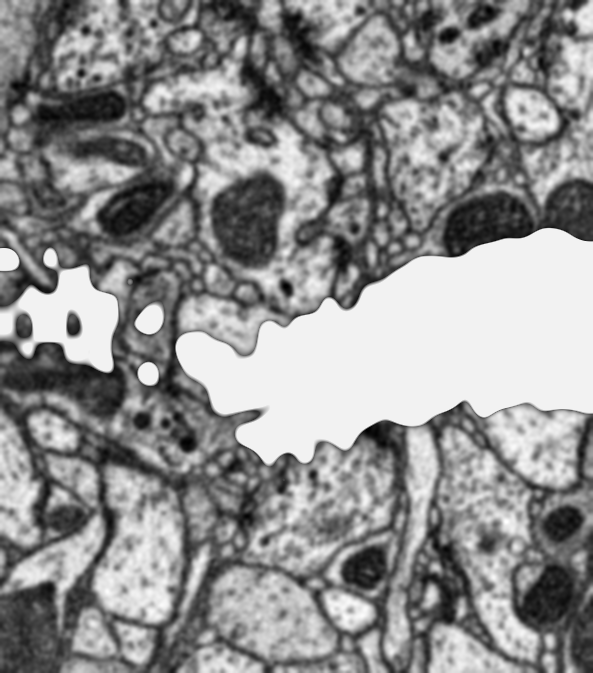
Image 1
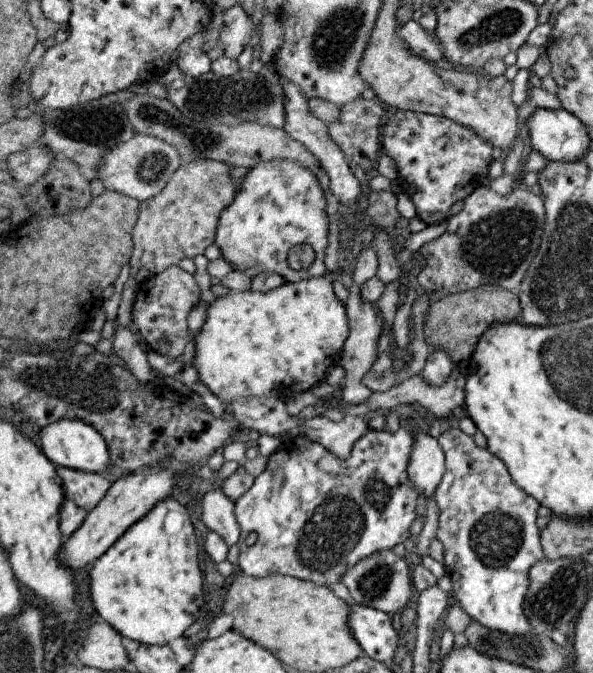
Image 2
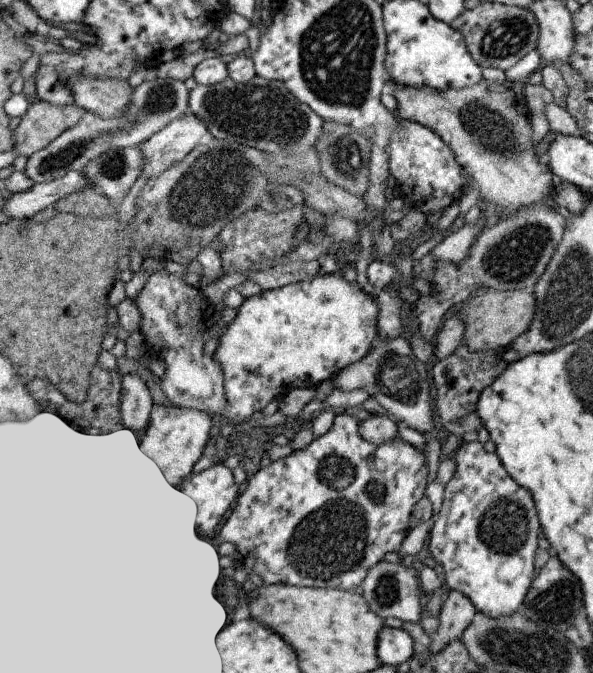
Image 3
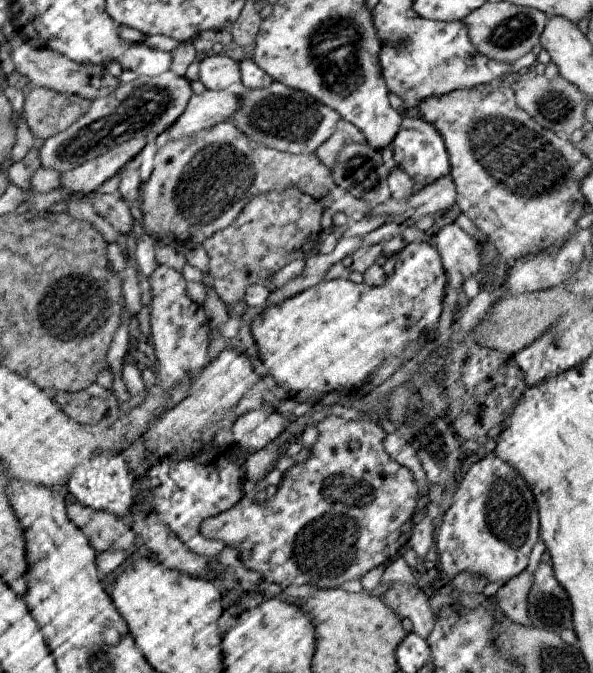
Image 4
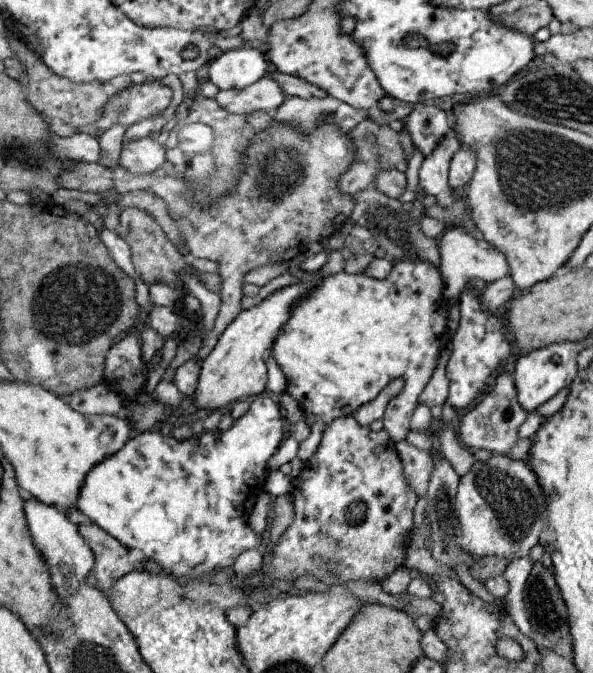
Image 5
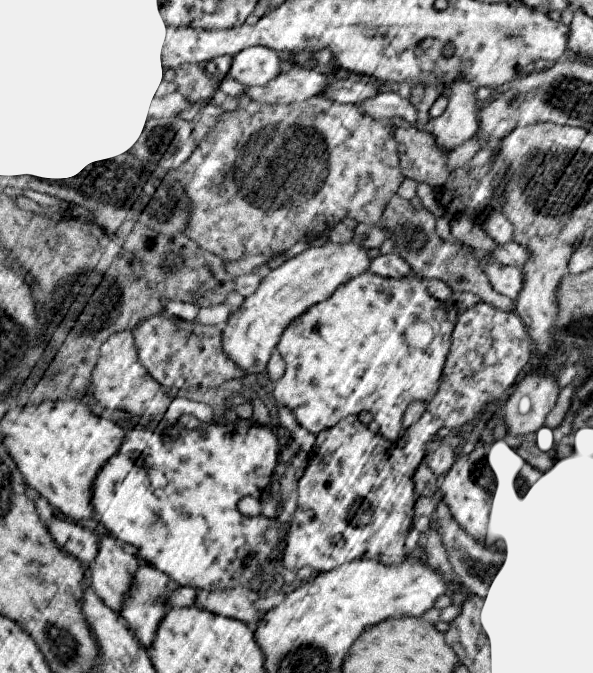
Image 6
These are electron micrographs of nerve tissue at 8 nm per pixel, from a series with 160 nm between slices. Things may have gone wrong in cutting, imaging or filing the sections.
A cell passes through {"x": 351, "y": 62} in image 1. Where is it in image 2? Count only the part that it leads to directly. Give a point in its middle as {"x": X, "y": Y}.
{"x": 399, "y": 80}

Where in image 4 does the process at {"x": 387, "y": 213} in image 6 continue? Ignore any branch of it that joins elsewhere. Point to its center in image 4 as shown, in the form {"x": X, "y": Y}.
{"x": 198, "y": 185}

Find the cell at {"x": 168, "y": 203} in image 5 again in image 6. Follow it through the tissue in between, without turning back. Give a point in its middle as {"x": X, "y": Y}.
{"x": 267, "y": 176}

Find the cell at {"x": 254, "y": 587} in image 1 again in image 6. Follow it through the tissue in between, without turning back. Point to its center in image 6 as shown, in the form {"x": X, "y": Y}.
{"x": 391, "y": 668}

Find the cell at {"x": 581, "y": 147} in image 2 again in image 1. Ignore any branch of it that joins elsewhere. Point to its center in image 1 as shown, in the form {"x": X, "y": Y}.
{"x": 532, "y": 117}

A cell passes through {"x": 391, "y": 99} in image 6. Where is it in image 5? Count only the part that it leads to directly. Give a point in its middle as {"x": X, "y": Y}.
{"x": 303, "y": 114}

